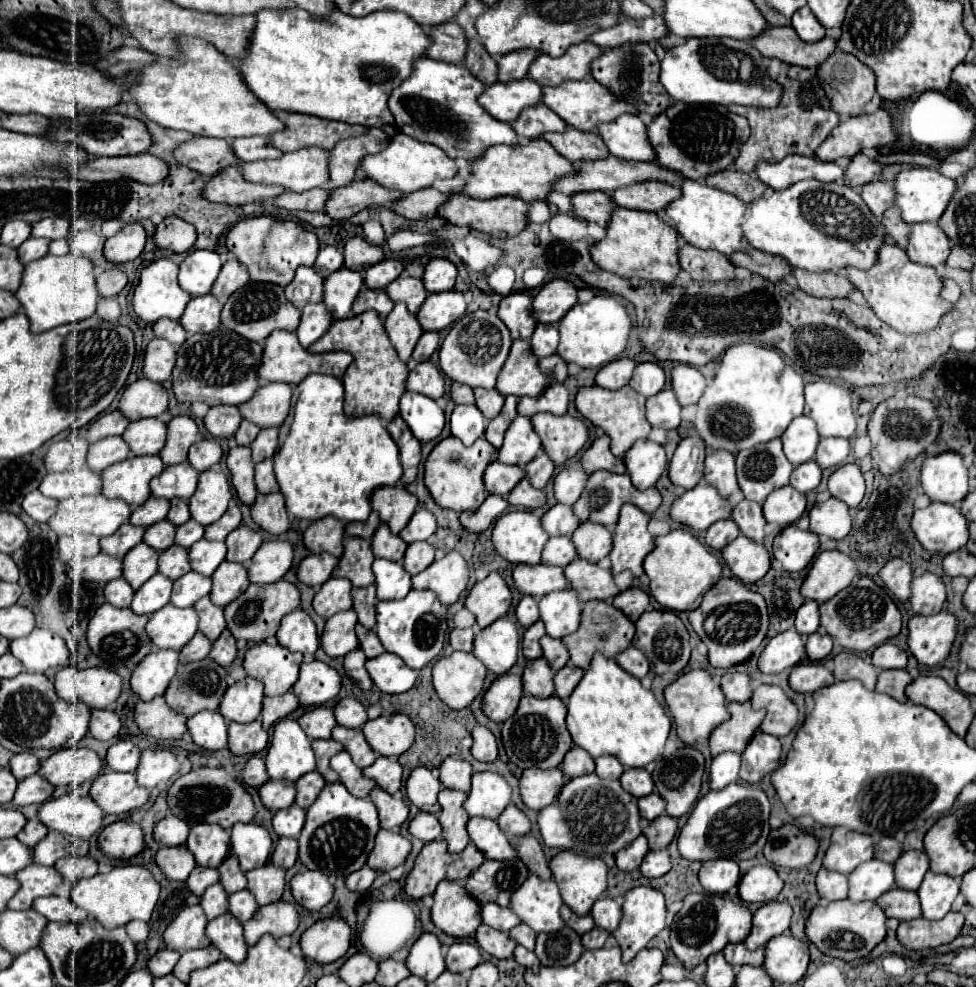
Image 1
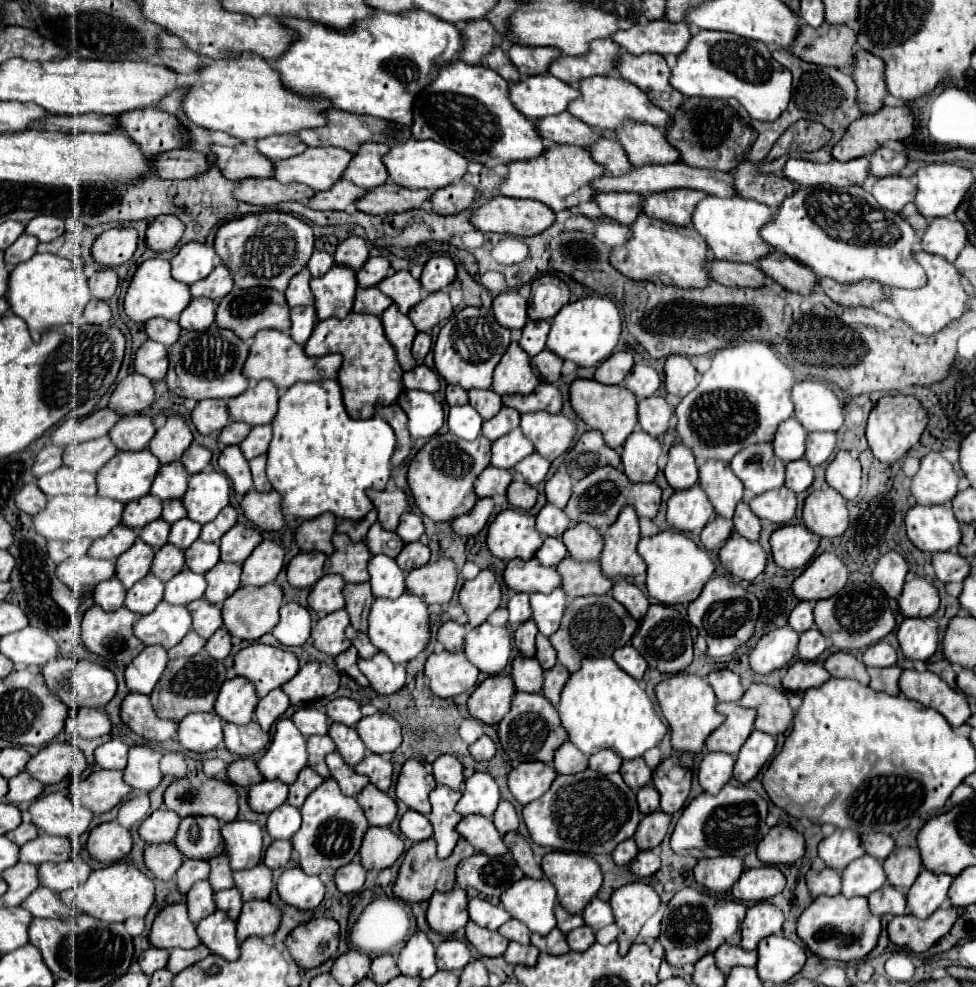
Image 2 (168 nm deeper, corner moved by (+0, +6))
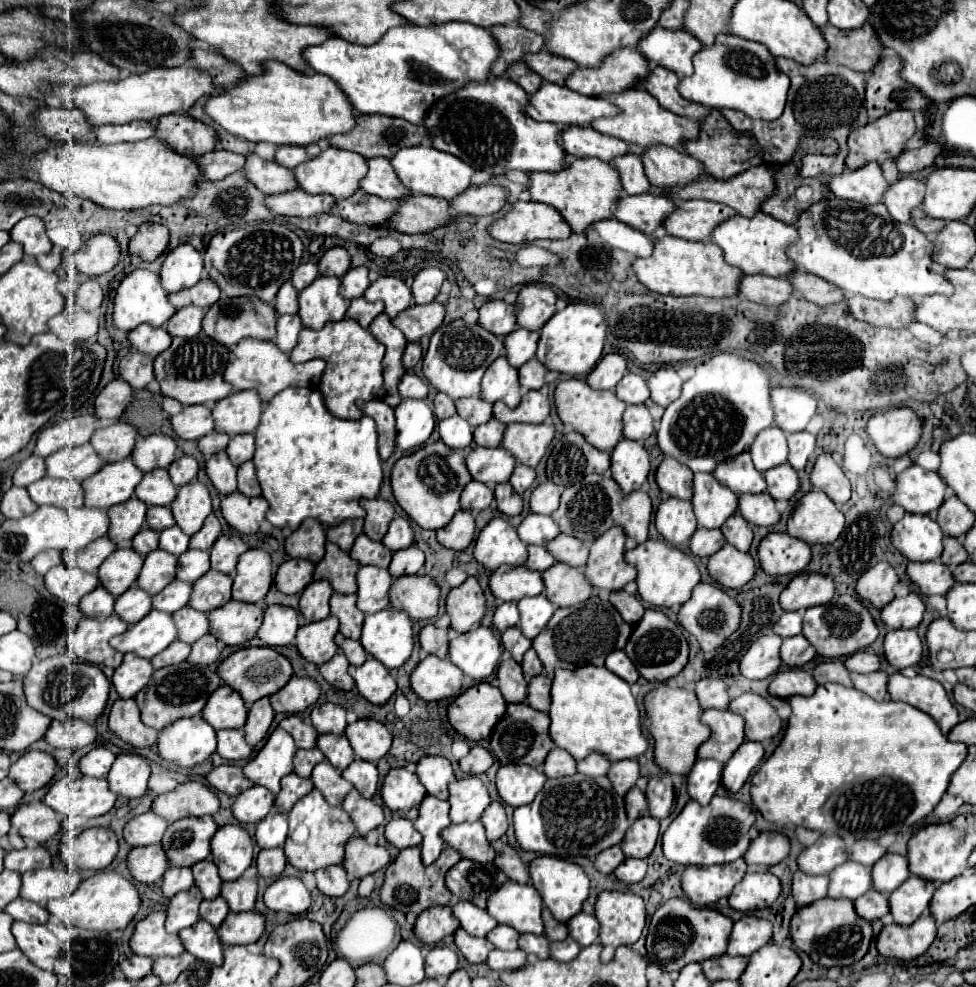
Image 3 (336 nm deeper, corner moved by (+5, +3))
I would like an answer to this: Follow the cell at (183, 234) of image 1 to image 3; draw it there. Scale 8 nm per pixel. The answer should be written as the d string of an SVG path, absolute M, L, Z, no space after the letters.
M142 224L130 240L130 254L142 260L156 260L168 246L170 232L166 224Z

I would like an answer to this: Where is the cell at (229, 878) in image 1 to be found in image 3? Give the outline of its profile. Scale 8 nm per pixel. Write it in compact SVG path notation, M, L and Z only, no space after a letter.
M202 860L200 864L194 864L192 872L194 872L196 886L200 888L200 892L206 900L212 900L212 898L220 896L222 878L218 876L218 868L212 860Z

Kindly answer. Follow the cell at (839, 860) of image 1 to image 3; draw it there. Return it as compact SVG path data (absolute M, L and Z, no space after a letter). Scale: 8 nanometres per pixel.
M822 834L798 856L798 868L806 874L830 874L848 860L844 840L838 834Z

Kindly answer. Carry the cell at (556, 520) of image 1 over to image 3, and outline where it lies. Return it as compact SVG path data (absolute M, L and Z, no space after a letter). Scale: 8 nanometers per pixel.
M528 514L518 526L518 534L526 544L546 546L560 534L560 526L548 514Z

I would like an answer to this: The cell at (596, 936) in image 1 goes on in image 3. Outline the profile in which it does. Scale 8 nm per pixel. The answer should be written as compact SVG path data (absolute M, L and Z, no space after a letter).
M572 938L550 944L550 958L558 960L558 962L570 962L578 956L578 952L580 952L580 944L576 944L576 940L572 940Z

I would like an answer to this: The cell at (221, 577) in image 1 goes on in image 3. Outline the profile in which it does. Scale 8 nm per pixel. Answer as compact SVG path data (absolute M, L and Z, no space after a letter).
M208 570L208 574L196 580L188 606L200 612L216 610L230 600L230 588L232 588L232 576L216 570Z

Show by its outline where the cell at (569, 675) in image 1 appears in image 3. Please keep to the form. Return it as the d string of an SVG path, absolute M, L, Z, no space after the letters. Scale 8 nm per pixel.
M546 674L534 676L530 680L530 684L528 684L528 698L526 698L526 702L532 708L536 708L536 710L548 712L548 708L550 708L550 686L552 686L552 680Z

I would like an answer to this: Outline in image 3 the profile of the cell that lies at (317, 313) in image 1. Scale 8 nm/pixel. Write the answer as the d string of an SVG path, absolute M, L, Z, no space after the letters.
M288 314L278 316L278 324L276 324L276 330L278 330L276 344L278 344L278 348L282 352L290 354L294 350L294 346L298 344L298 334L300 334L302 328L304 326L302 326L302 320L300 320L298 314L294 314L294 316L288 316Z

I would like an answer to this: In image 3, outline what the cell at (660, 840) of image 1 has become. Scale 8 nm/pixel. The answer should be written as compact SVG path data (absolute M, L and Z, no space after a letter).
M642 816L628 828L622 840L622 850L626 858L646 858L654 850L656 840L658 840L658 820L652 816Z

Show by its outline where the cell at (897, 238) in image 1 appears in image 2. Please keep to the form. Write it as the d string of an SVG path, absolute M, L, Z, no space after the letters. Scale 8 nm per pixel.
M909 203L909 205L905 205L905 209L901 211L901 215L905 217L905 221L909 221L911 225L913 225L913 229L917 229L917 231L925 231L927 229L927 225L929 225L929 221L917 211L917 207L915 207L915 203Z

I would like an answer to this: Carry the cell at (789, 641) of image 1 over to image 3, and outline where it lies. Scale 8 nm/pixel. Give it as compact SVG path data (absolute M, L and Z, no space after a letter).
M768 634L758 638L748 652L740 658L740 672L750 680L762 680L776 674L782 666L780 660L782 638L776 634Z

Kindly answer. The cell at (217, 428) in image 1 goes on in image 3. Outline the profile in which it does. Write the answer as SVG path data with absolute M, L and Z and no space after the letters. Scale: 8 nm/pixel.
M196 404L186 406L180 414L172 416L172 426L180 438L198 440L208 432L214 432L214 418L206 404Z

